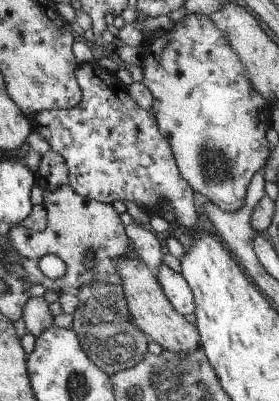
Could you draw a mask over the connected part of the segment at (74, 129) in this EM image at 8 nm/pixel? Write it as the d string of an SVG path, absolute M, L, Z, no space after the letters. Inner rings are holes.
M92 61L80 64L75 70L75 79L79 84L79 103L69 109L52 109L36 113L31 117L30 126L44 140L50 150L57 152L67 168L67 183L70 188L84 198L101 203L112 203L114 200L129 200L137 204L144 212L156 213L158 201L168 201L173 208L176 224L186 233L191 234L196 226L196 210L190 185L181 178L171 148L167 140L158 132L154 116L149 110L138 107L126 92L120 79L114 78L100 65Z

